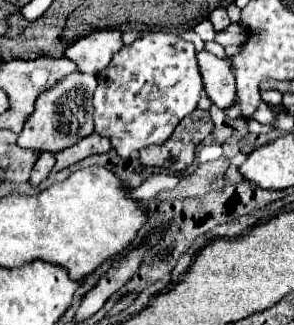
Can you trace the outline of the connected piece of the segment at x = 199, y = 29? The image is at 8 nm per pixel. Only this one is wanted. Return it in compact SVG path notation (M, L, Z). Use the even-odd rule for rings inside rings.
M202 20L200 24L196 24L196 26L194 26L194 32L196 32L204 42L214 40L214 36L216 36L216 32L214 32L214 28L212 28L210 20Z

